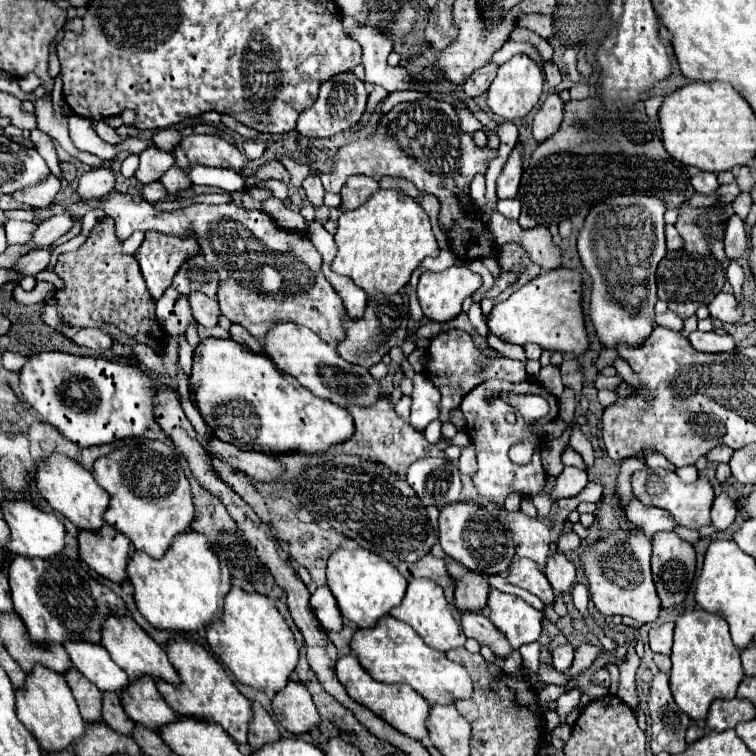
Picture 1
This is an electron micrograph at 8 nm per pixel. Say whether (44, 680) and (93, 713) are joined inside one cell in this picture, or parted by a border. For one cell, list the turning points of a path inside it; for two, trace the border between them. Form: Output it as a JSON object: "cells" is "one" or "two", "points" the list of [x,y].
{"cells":"two","points":[[64,674],[66,682],[73,692],[73,697],[77,700],[81,717],[86,723]]}

